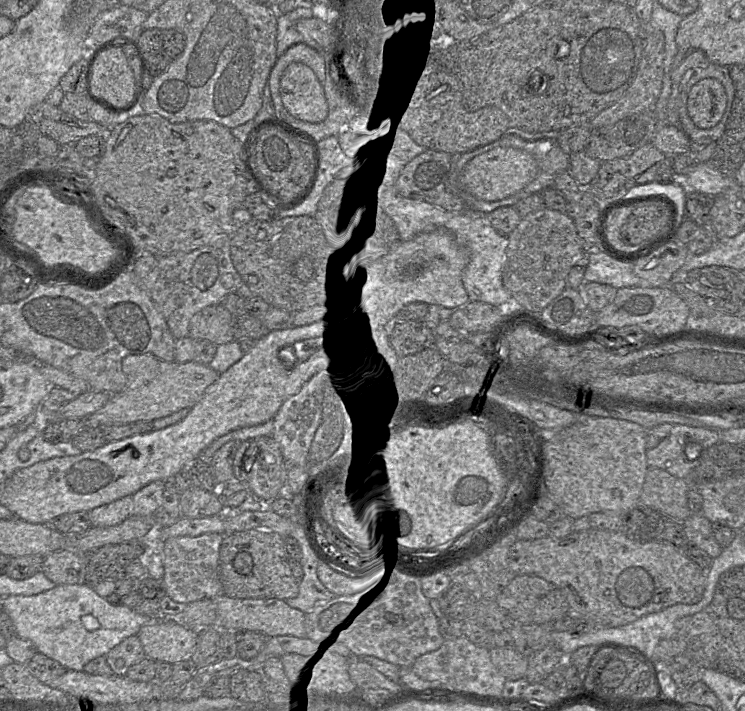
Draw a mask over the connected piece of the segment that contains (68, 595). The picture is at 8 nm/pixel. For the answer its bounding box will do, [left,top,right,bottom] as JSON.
[2,583,165,671]

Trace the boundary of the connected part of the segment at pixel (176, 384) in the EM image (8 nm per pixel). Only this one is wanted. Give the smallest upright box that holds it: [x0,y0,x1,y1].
[86,353,220,425]

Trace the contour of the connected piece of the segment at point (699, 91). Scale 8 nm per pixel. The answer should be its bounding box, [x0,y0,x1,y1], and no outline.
[687,79,726,129]

